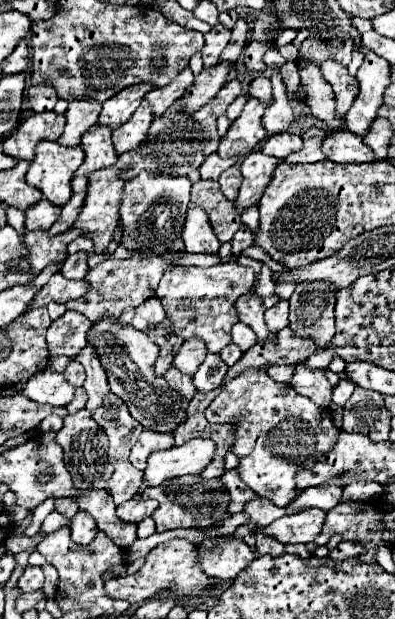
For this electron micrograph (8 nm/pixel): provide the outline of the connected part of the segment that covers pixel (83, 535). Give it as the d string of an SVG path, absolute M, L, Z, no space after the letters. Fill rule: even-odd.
M78 512L72 518L70 530L72 530L72 540L76 544L90 544L94 540L96 532L98 532L98 526L96 526L94 518L88 512Z

